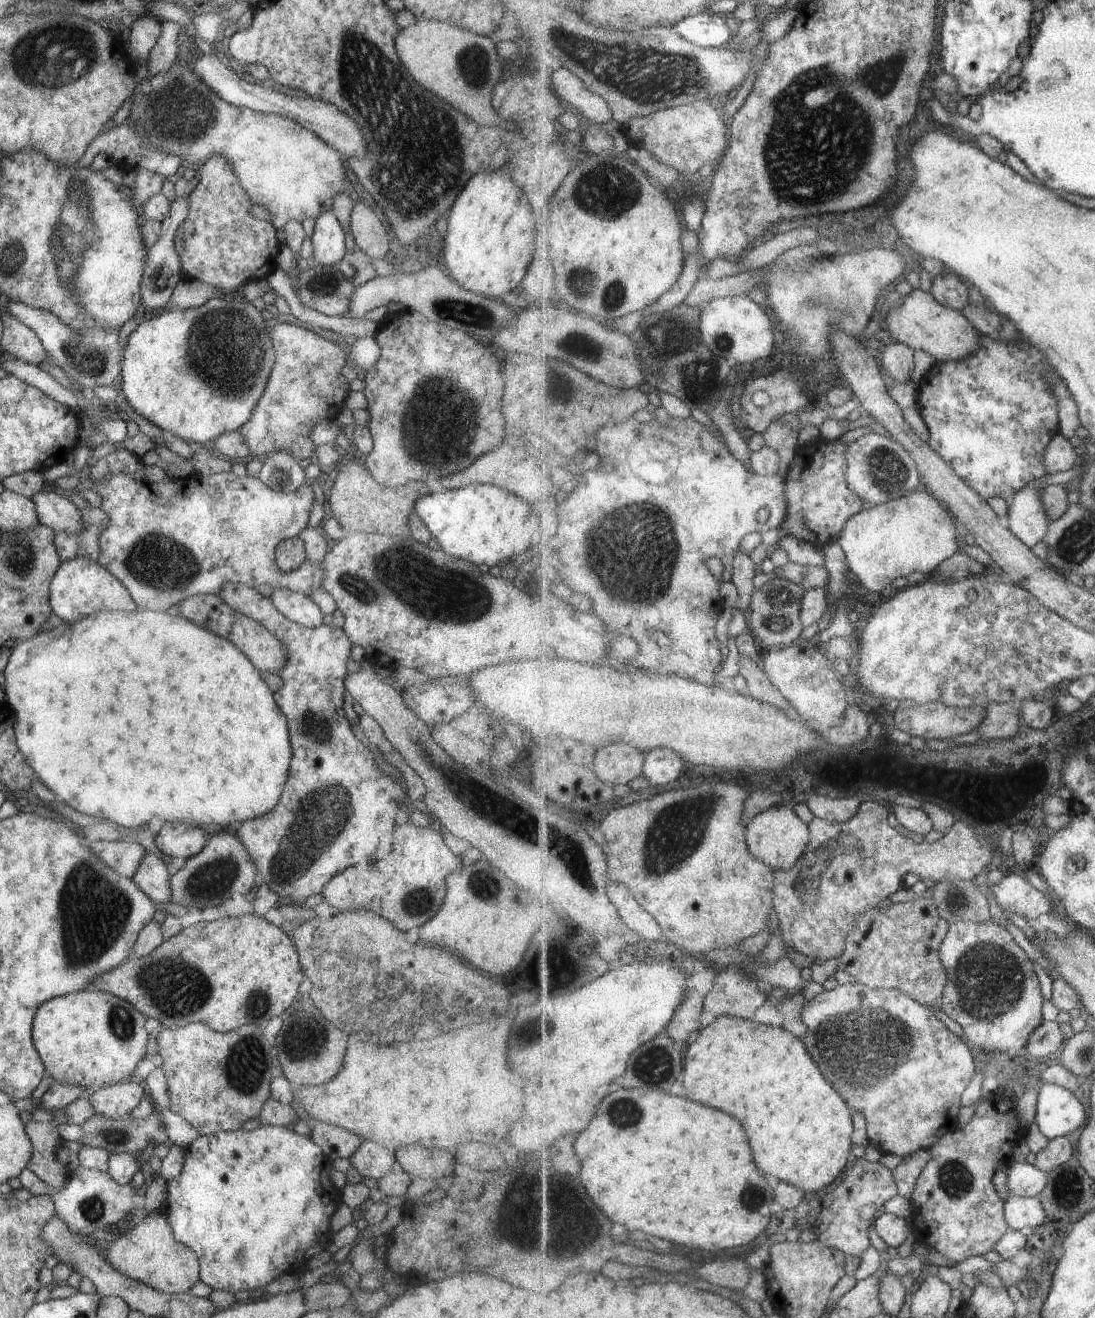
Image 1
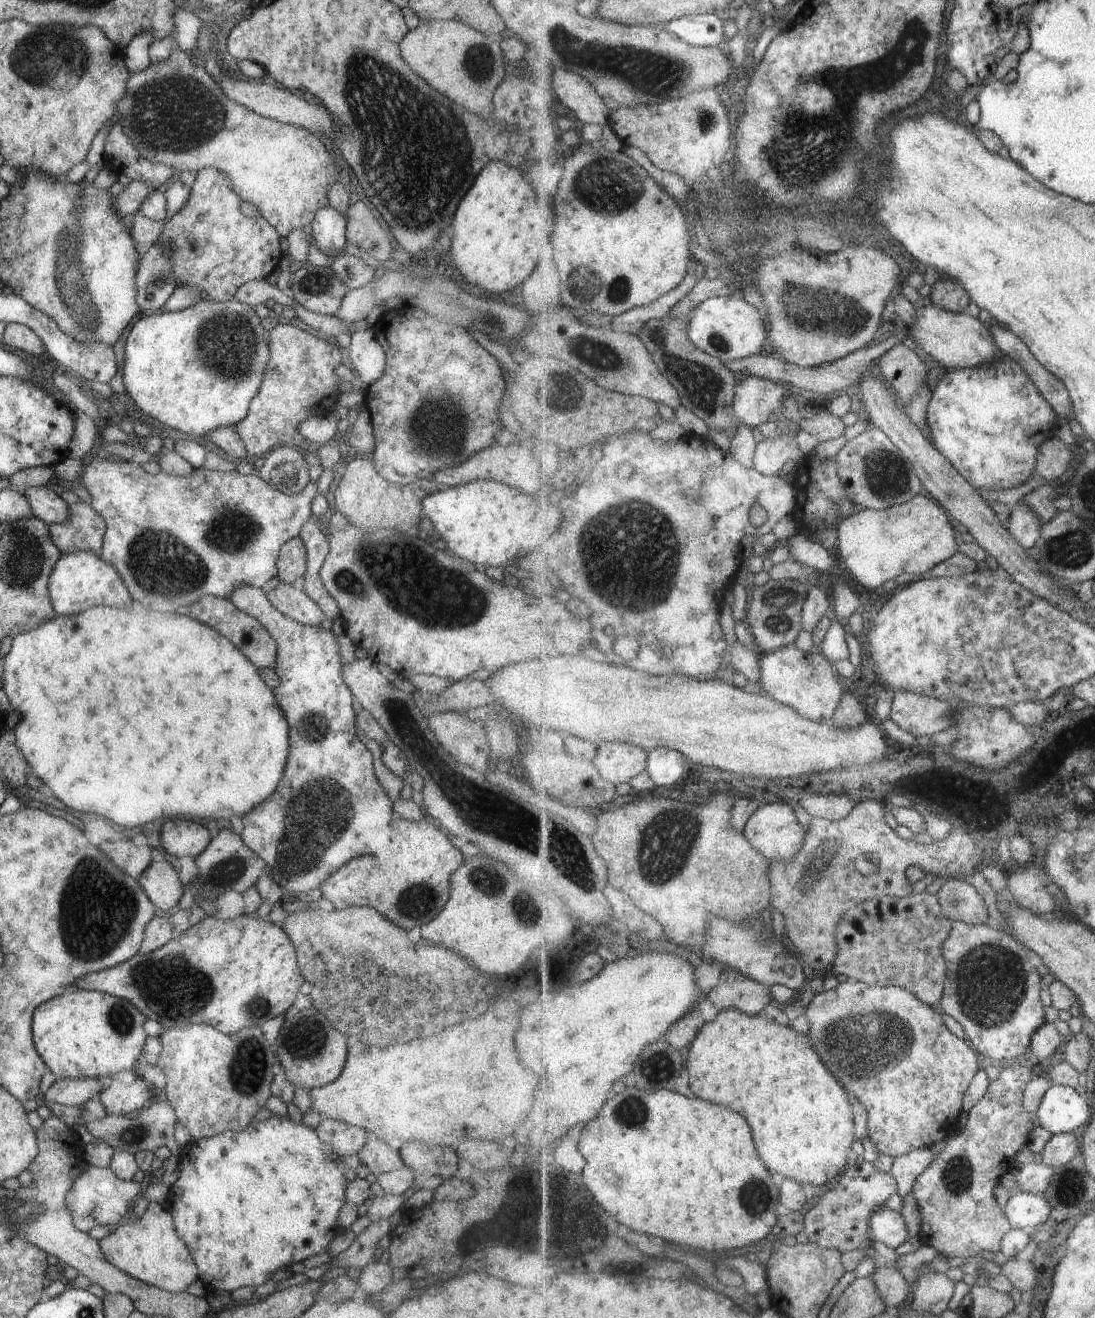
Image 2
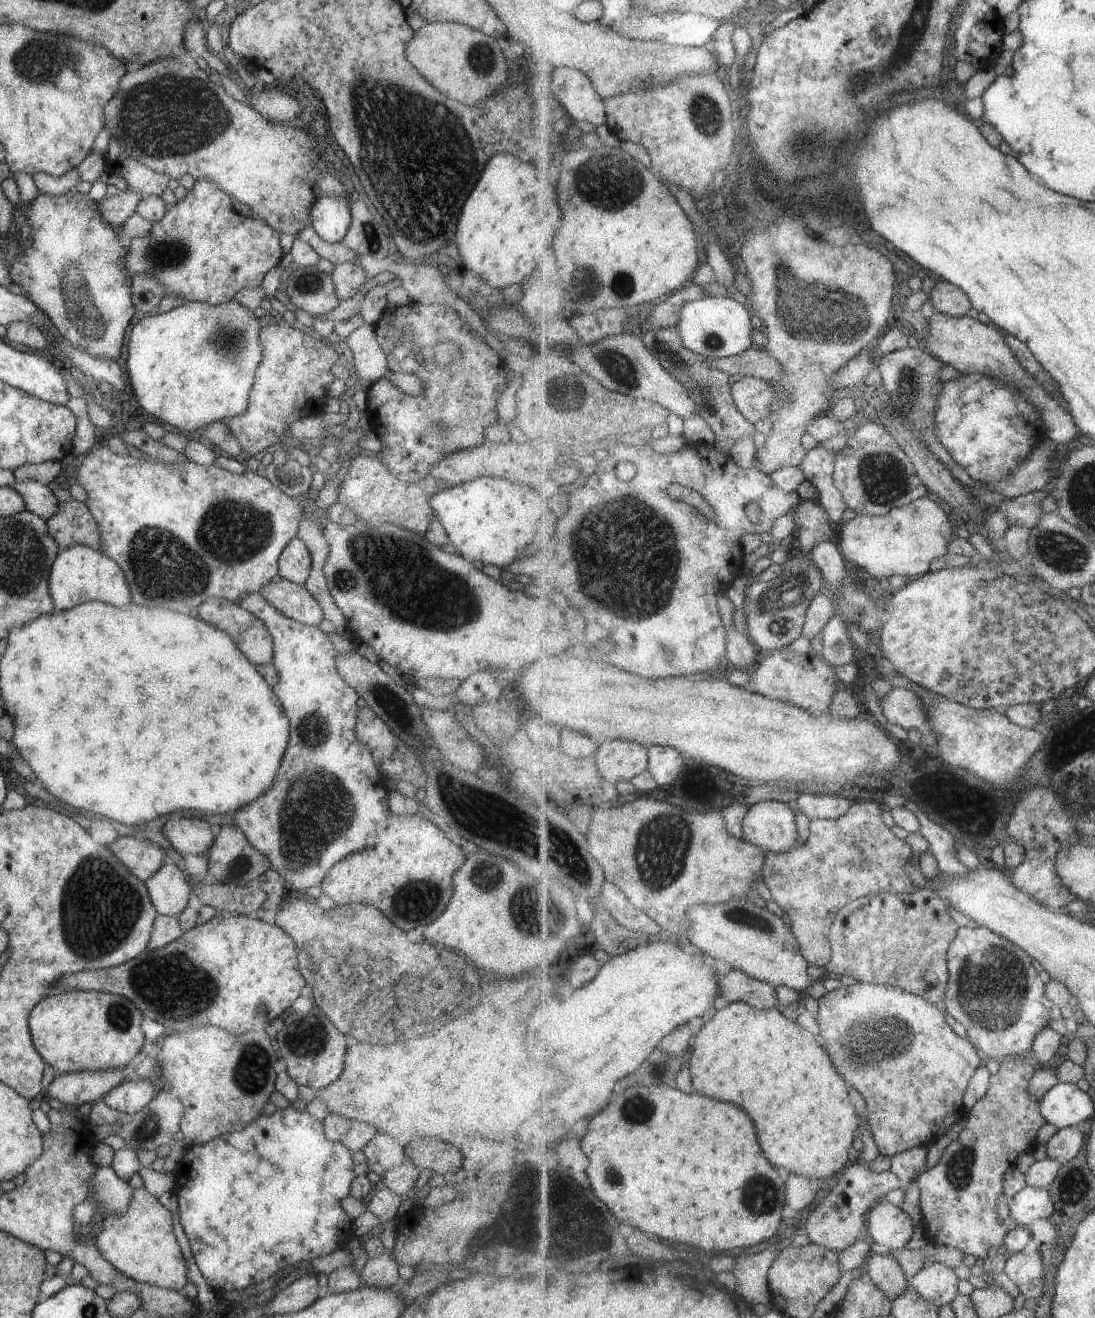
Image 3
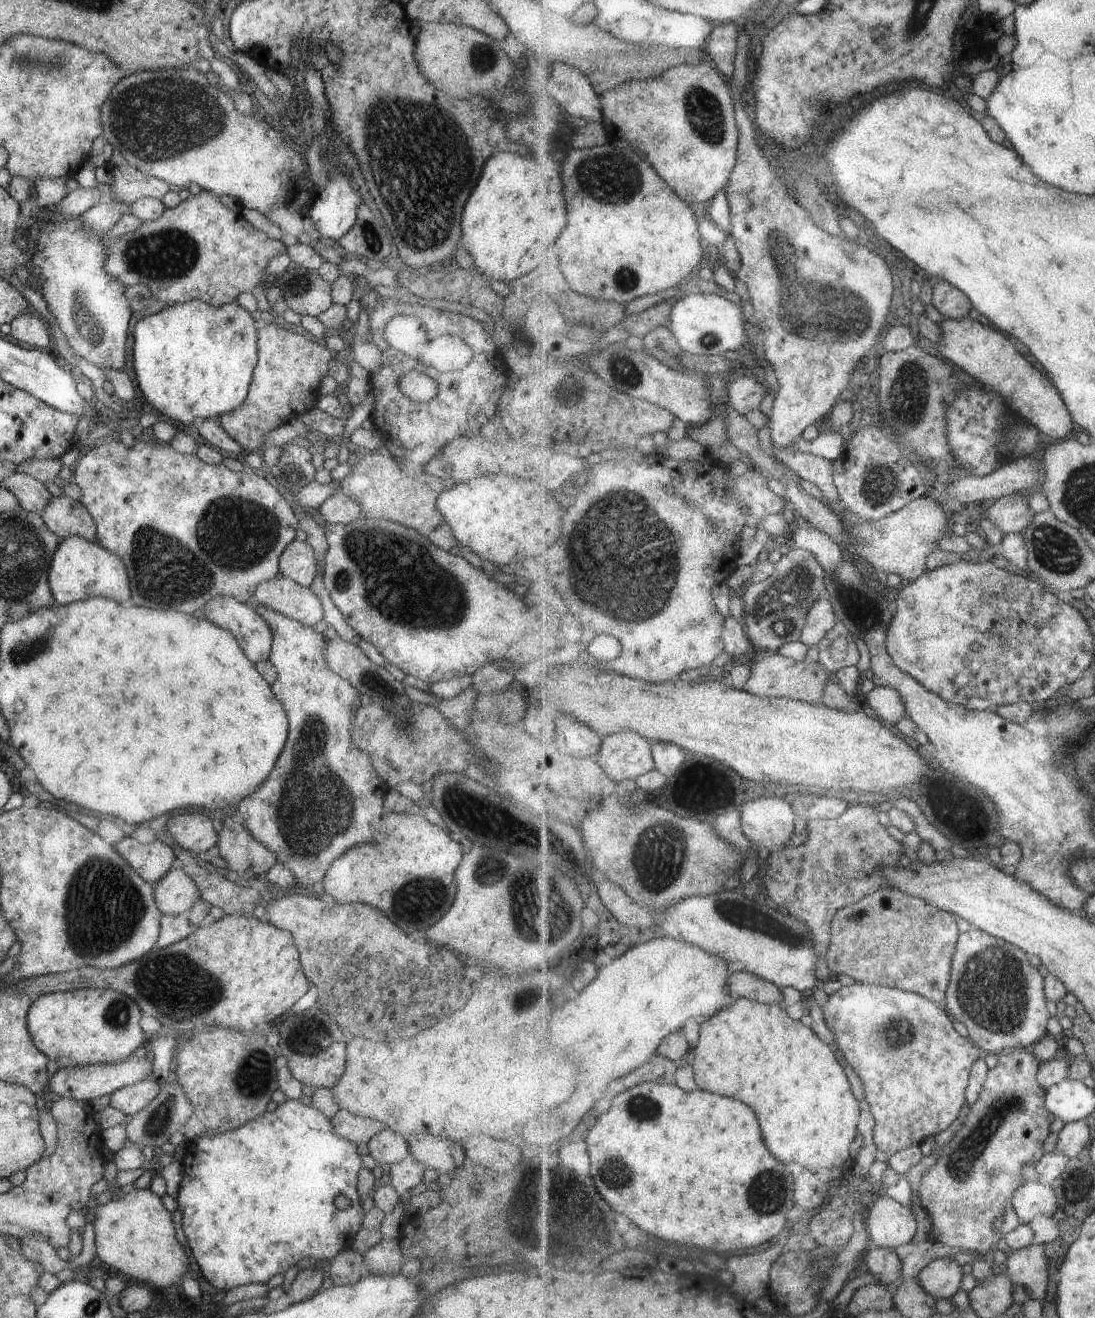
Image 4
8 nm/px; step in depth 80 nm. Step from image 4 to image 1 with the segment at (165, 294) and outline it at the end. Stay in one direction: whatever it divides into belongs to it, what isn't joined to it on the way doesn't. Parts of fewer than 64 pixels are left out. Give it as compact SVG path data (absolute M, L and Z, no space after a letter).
M211 156L201 164L198 173L199 183L188 195L187 215L176 229L174 250L179 258L179 276L183 281L199 280L203 284L213 286L213 290L219 290L221 294L229 294L247 281L265 278L278 267L275 258L279 254L281 236L269 222L257 220L249 214L249 206L252 203L249 196L245 196L245 192L241 190L229 162L225 164L221 156Z

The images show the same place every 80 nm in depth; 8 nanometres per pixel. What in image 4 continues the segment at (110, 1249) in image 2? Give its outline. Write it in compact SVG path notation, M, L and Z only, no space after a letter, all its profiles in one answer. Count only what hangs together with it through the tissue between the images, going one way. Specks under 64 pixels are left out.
M130 1188L123 1197L92 1205L89 1210L97 1258L110 1271L149 1287L179 1286L183 1272L189 1268L187 1251L174 1232L170 1212L163 1207L161 1198L148 1189Z

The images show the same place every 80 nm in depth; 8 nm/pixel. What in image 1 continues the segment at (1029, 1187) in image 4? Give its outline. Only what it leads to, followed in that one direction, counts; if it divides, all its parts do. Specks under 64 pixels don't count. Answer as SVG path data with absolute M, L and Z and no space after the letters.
M1010 1195L1005 1204L1005 1217L1013 1231L1037 1228L1045 1222L1045 1210L1038 1197Z

